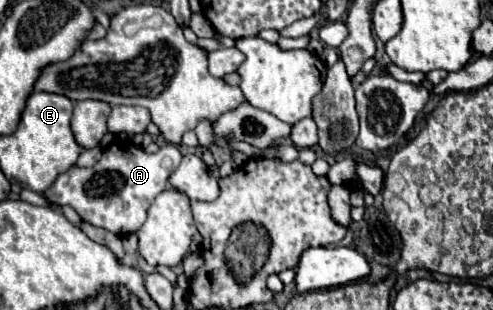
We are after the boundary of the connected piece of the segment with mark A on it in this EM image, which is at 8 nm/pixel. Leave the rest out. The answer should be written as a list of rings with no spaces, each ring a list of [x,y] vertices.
[[[110,143],[94,167],[70,167],[46,191],[46,197],[60,205],[70,205],[82,221],[112,231],[118,237],[136,233],[146,221],[146,209],[166,189],[166,179],[178,167],[182,155],[176,145],[162,145],[158,153],[146,153],[134,143]]]

